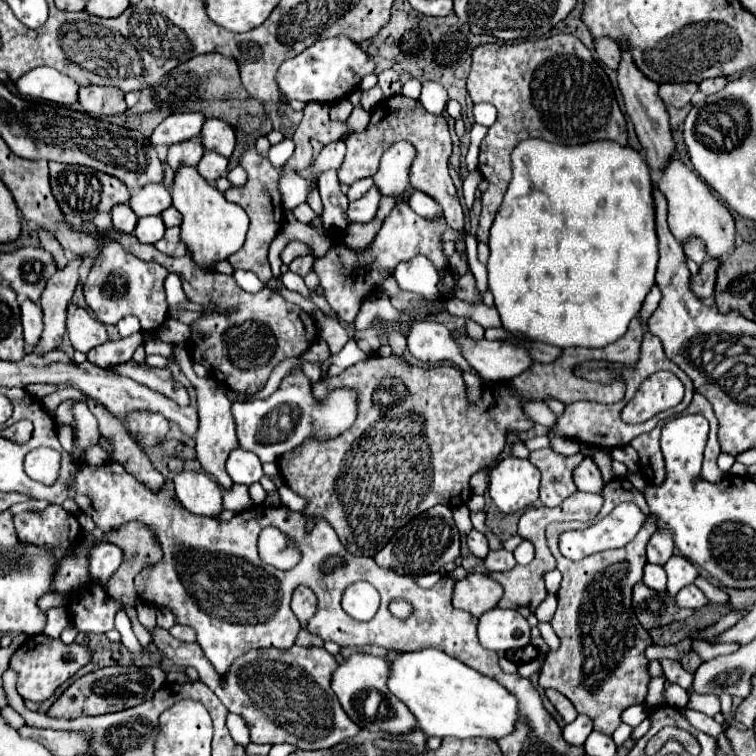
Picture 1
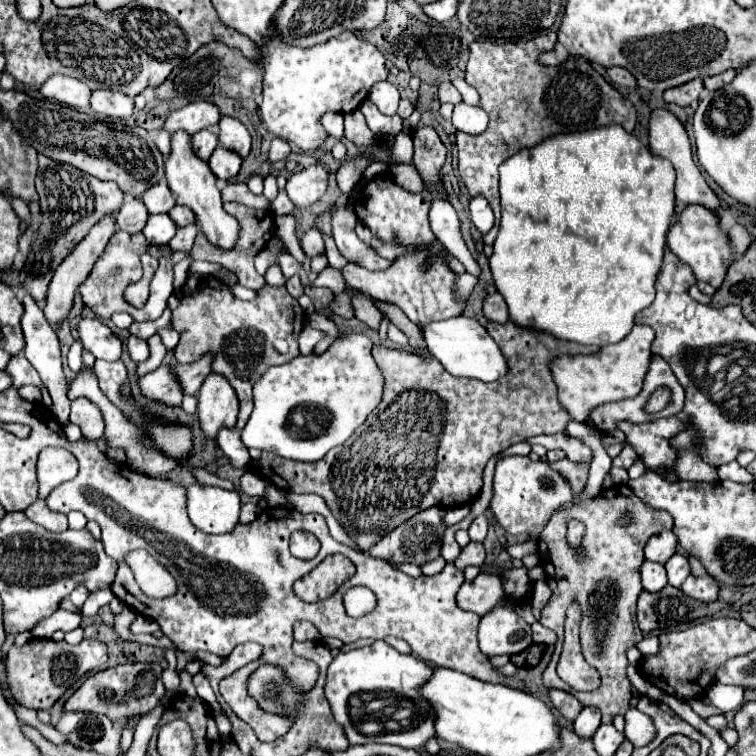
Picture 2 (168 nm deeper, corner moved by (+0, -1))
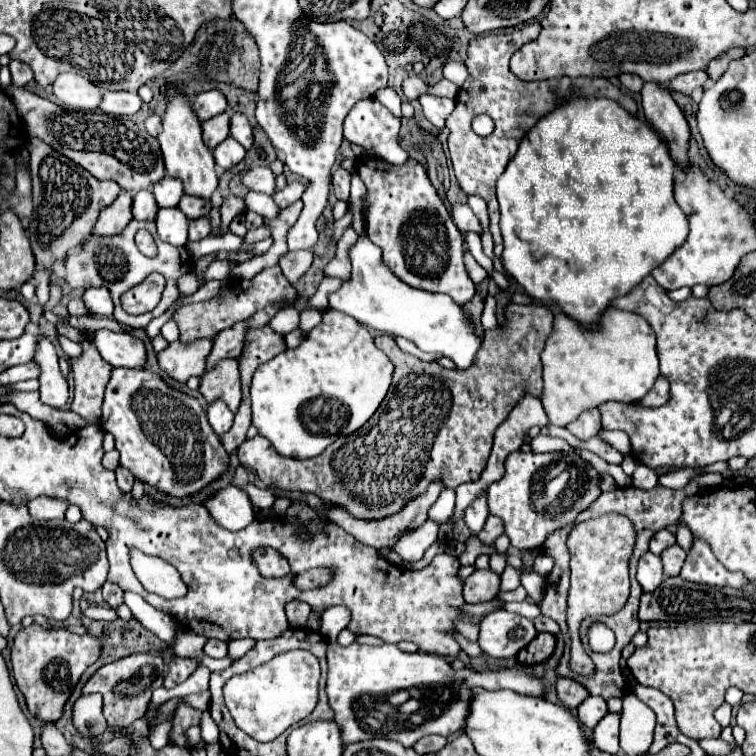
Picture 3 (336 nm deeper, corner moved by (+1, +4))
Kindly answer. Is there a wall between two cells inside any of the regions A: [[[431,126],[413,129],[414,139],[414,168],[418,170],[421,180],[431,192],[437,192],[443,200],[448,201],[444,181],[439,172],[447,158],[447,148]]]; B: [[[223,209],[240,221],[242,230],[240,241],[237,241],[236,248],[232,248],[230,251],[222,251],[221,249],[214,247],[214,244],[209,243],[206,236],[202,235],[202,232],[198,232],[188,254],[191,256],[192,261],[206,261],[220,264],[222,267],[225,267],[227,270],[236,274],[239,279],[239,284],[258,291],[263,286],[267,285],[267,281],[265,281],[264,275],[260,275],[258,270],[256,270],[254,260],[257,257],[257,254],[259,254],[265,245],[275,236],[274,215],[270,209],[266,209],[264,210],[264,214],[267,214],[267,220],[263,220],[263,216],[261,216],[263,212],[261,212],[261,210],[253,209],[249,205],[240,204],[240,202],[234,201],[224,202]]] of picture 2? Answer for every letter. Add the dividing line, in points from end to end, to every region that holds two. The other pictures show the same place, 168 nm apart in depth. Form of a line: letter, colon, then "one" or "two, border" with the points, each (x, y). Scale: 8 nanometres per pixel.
A: one
B: one

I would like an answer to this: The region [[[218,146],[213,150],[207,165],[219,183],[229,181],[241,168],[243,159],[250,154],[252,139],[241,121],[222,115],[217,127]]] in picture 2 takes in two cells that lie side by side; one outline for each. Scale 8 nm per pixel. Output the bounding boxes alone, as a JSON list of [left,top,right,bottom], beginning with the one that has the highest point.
[[217,115,252,159],[207,145,242,183]]

